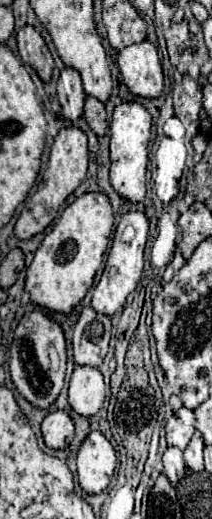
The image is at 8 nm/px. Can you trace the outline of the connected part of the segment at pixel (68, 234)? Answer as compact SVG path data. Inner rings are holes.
M101 191L77 197L61 213L55 227L47 233L27 269L25 291L29 293L31 303L49 311L69 315L81 303L81 299L93 285L97 269L103 265L103 255L109 247L113 225L115 219L111 203Z

